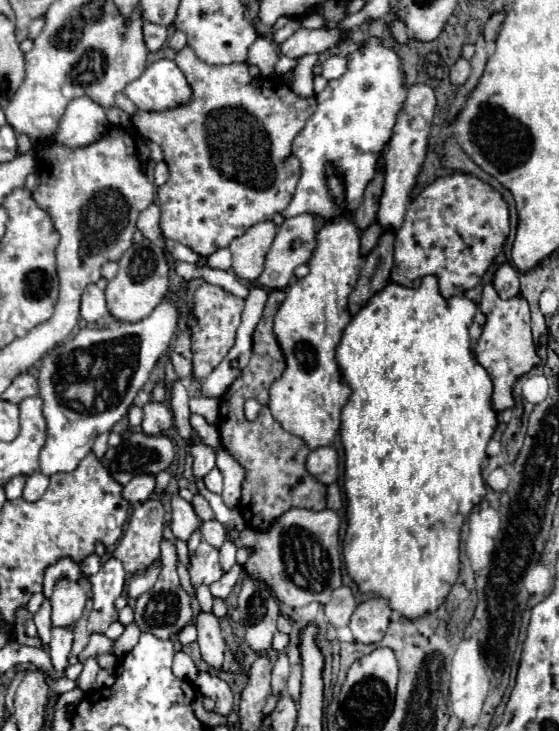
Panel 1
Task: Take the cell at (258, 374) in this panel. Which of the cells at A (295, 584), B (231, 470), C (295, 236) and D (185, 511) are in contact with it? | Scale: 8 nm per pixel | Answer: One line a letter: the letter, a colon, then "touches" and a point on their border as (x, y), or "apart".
A: touches (283, 513)
B: touches (244, 470)
C: touches (276, 289)
D: apart

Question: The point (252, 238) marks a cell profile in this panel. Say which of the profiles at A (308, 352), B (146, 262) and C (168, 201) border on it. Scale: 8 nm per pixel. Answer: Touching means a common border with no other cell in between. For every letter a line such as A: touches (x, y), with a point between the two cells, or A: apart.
A: apart
B: apart
C: touches (247, 228)

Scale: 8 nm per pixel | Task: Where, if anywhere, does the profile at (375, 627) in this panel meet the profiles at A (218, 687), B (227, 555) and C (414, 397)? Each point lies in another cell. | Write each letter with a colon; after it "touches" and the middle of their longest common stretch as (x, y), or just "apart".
A: apart
B: apart
C: touches (381, 597)

